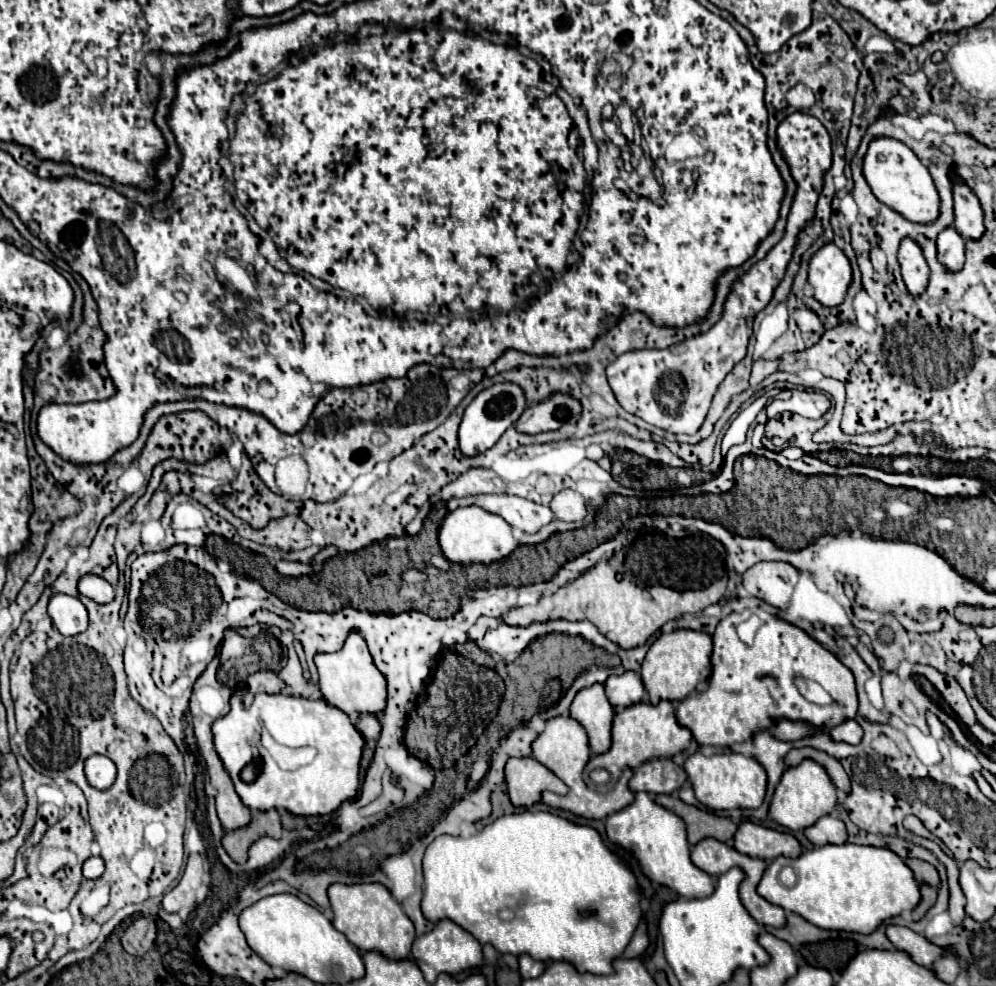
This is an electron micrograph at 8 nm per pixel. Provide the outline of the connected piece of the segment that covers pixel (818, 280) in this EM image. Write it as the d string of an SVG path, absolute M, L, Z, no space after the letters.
M826 243L808 263L808 283L814 289L814 299L826 307L836 307L844 301L852 281L852 269L840 247Z

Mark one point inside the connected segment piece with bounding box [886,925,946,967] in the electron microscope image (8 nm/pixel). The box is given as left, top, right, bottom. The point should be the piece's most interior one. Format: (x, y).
(924, 952)

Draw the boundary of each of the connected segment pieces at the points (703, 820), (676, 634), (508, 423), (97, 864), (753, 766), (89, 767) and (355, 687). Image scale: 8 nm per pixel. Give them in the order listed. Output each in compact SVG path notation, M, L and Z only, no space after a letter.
M654 795L654 801L684 819L686 829L688 829L688 841L692 845L696 845L698 841L702 841L706 837L714 837L722 843L732 841L732 837L738 829L738 825L732 823L728 817L718 817L712 813L700 811L698 807L686 805L684 801L680 801L674 795Z
M676 629L672 633L662 633L648 649L648 655L644 657L640 669L644 687L650 695L650 703L658 703L662 699L680 701L690 691L694 691L700 681L706 681L710 675L710 653L712 637L704 631Z
M494 383L492 387L480 391L472 403L466 407L462 423L460 423L460 431L458 431L458 441L460 441L460 451L466 457L472 457L486 449L490 449L500 435L512 427L516 423L516 419L520 419L522 411L526 409L526 397L524 391L520 387L516 387L516 383Z
M90 857L84 863L84 877L86 879L98 879L104 873L104 861L102 857Z
M694 753L686 759L684 771L688 773L696 799L710 809L756 809L764 801L766 771L756 763L756 759L742 753L716 753L710 757Z
M92 755L84 761L86 779L94 789L108 789L116 779L116 765L104 755Z
M352 629L344 647L336 653L316 653L314 663L320 673L320 691L324 699L342 709L348 715L358 713L374 713L380 715L380 711L386 707L386 679L380 675L380 669L372 663L372 655L368 651L368 645L364 637Z

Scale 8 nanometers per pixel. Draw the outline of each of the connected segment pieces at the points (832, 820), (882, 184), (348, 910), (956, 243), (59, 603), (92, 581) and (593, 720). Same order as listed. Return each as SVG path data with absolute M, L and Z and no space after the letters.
M824 815L820 817L814 825L804 829L806 839L820 847L820 845L842 845L846 843L846 827L844 821L834 817L834 815Z
M892 137L872 139L868 145L868 151L864 155L862 173L864 173L872 193L884 205L888 205L890 209L904 215L908 221L932 223L938 217L940 197L932 183L932 177L930 177L928 169L922 165L922 161L902 141L892 139Z
M332 883L328 887L328 899L334 911L332 925L346 935L346 939L364 951L380 951L390 959L410 957L410 947L416 937L410 917L402 911L400 903L382 883Z
M946 227L938 235L938 259L950 271L964 265L964 237L954 227Z
M62 593L52 595L48 603L48 613L52 617L54 627L66 637L82 633L88 627L88 611L78 597Z
M88 573L78 581L78 591L96 603L108 603L114 599L114 587L104 577L98 577L94 573Z
M594 683L576 693L570 717L588 731L588 745L594 755L608 751L614 707L610 705L602 683Z

